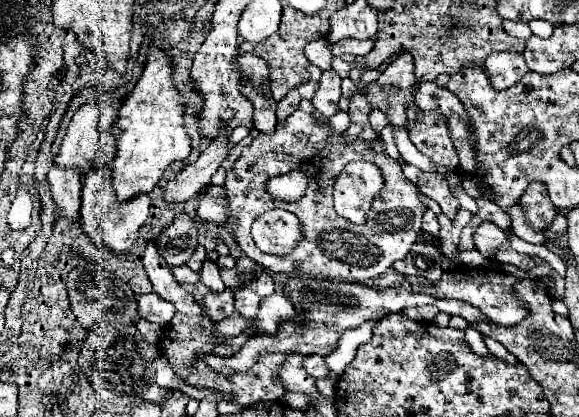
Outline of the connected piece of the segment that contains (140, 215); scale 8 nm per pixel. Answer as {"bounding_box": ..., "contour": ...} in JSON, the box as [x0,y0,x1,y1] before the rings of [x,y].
{"bounding_box":[80,166,150,254],"contour":[[[110,166],[104,168],[92,168],[84,180],[82,180],[82,208],[80,208],[80,220],[84,232],[98,244],[106,244],[114,254],[122,254],[132,248],[132,244],[138,238],[138,230],[148,218],[150,208],[150,196],[140,194],[140,198],[130,198],[130,202],[120,202],[116,198],[116,192],[112,190],[112,170]]]}

